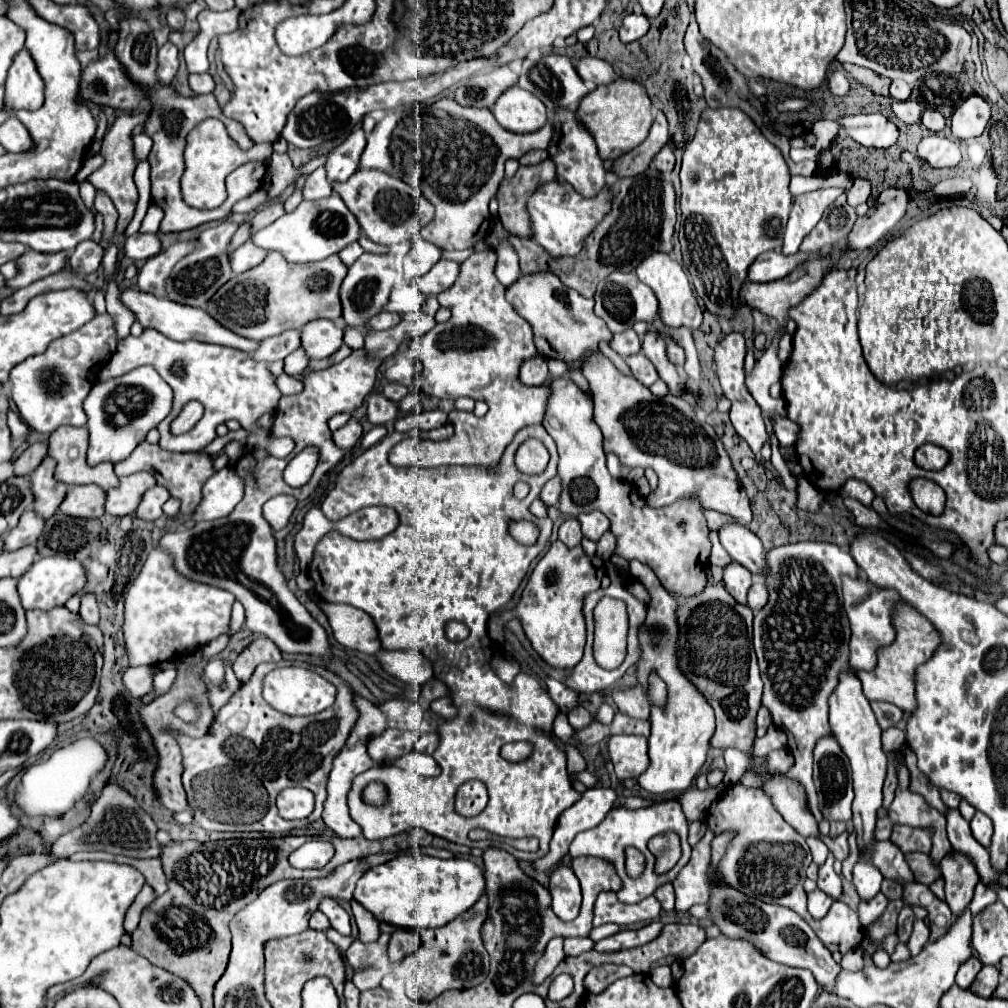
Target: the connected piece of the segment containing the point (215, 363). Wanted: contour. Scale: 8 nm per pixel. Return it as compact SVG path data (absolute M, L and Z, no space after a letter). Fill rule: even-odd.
M145 329L139 337L125 337L119 341L117 351L111 355L109 363L105 365L103 373L99 375L99 381L105 381L109 377L125 375L131 369L139 365L151 365L155 371L171 385L175 399L173 399L173 409L169 417L165 417L159 423L159 445L165 451L201 451L205 449L213 439L215 439L215 427L219 423L225 423L229 419L237 419L243 429L249 433L247 435L247 451L267 451L273 457L284 458L288 456L295 444L289 437L273 438L267 429L259 425L259 419L263 413L273 413L277 407L277 401L281 397L279 389L275 387L275 377L269 371L267 363L251 359L249 353L237 351L231 347L221 347L221 345L211 345L211 343L201 343L201 341L173 341L159 331ZM175 365L181 365L181 375L175 373ZM197 399L203 407L205 413L203 417L195 423L195 427L187 433L173 435L171 433L171 423L179 417L181 409Z

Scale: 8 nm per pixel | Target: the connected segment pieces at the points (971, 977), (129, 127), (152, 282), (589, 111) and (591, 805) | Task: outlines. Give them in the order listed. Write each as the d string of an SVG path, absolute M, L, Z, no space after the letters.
M971 957L969 961L965 961L959 971L957 971L957 977L955 977L955 985L961 987L961 989L971 989L973 981L975 981L975 975L979 973L981 969L981 961L977 957Z
M143 111L143 113L135 113L135 115L119 115L113 123L113 127L105 133L105 139L103 139L103 147L101 147L101 155L105 155L105 163L103 167L99 167L97 171L93 171L89 175L89 181L93 183L95 189L103 189L105 193L109 193L117 213L119 213L119 219L117 219L117 235L123 235L123 231L127 229L127 225L131 223L133 215L135 215L135 209L137 209L137 201L139 201L139 193L137 193L137 187L133 183L133 171L135 171L135 165L137 165L137 159L135 159L135 153L133 153L133 139L131 139L131 131L137 127L137 125L143 125L145 119L149 117L149 111Z
M195 241L189 243L175 243L169 249L163 249L159 255L147 259L147 263L139 271L139 289L145 293L153 293L157 297L165 295L165 279L169 277L171 269L177 261L181 261L187 253L191 253Z
M619 77L613 83L601 85L601 87L593 89L591 93L587 93L577 107L577 117L593 133L601 159L613 161L619 155L623 155L629 149L643 143L643 139L647 139L649 127L653 125L653 107L651 107L651 99L649 99L643 83L639 83L635 79Z
M611 787L587 789L581 801L577 801L559 817L549 853L531 861L531 867L537 873L551 873L551 869L563 863L573 837L579 831L593 829L595 825L599 825L605 819L605 815L613 809L615 801L617 801L617 791Z

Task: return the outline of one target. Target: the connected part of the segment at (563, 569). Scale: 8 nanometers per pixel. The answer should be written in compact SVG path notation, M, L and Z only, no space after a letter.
M557 541L551 543L547 555L539 559L539 565L533 569L529 583L523 591L523 597L515 609L515 615L523 623L525 635L531 639L533 649L551 665L559 669L573 669L579 659L583 657L583 647L585 647L585 617L583 617L583 601L589 593L597 591L601 587L601 577L603 577L603 561L599 557L589 557L583 547L565 547L565 543Z

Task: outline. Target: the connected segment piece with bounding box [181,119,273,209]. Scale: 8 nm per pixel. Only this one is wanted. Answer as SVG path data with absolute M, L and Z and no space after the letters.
M205 119L189 133L189 141L185 147L185 173L181 179L181 193L183 193L185 203L195 209L221 207L223 201L227 199L225 177L247 161L269 163L271 153L273 153L273 149L269 143L253 145L249 151L239 149L239 145L229 137L229 133L225 131L225 125L219 119Z

